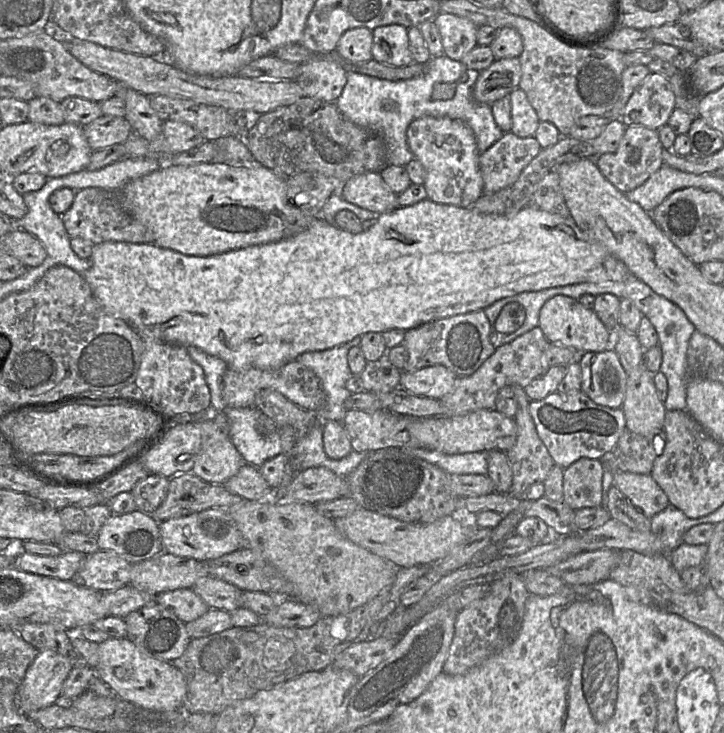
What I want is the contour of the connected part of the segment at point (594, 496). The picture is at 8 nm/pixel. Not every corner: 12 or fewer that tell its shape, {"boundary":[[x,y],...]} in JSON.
{"boundary":[[580,458],[564,469],[562,501],[600,506],[604,462]]}

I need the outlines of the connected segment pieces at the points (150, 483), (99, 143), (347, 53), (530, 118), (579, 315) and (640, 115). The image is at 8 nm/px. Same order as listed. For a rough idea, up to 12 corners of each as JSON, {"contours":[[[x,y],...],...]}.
{"contours":[[[150,474],[132,489],[136,508],[152,514],[170,479]],[[101,116],[83,126],[92,151],[134,133],[125,117]],[[347,30],[336,52],[350,62],[372,58],[373,34]],[[526,93],[509,94],[512,133],[535,136],[540,120]],[[557,295],[540,310],[551,344],[579,353],[608,349],[594,310]],[[650,73],[621,120],[659,130],[675,108],[669,79]]]}

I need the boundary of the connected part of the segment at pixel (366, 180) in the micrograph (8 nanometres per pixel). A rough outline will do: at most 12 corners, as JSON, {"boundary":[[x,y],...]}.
{"boundary":[[380,172],[341,185],[346,201],[376,215],[399,207]]}

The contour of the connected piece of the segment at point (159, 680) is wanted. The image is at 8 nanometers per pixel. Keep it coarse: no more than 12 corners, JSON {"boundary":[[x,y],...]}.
{"boundary":[[128,638],[98,647],[95,674],[141,708],[181,710],[184,674]]}

